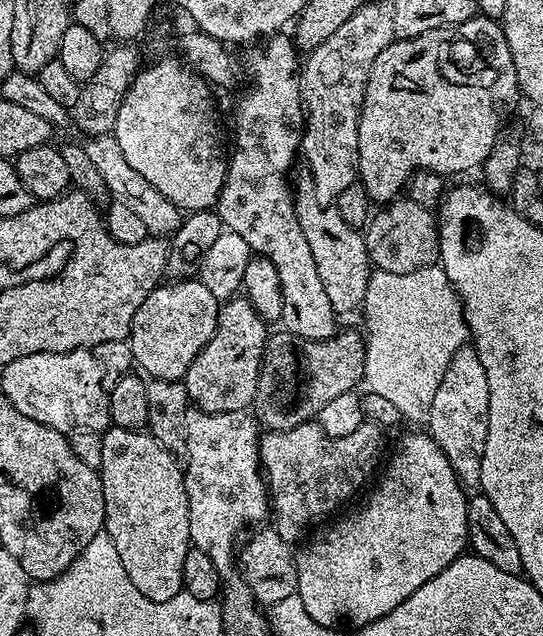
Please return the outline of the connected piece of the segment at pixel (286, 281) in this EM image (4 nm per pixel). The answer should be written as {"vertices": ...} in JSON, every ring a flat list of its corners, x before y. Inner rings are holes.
{"vertices":[[284,34,267,37,260,46,260,52,252,56,252,92,242,93,236,104,236,149,233,152,231,149,227,157,226,178,214,211,220,215,227,231,242,234,255,255,270,258,270,262,278,266,278,278,282,281,282,324,300,340,329,340,338,331,338,313,330,306,326,290,322,290,322,277,318,275,318,266,314,266,314,254,310,254,306,234,302,234,302,226,298,226,294,188,290,180,288,184,288,171,298,160,302,148,302,125,306,120,300,98,302,56,295,43]]}

